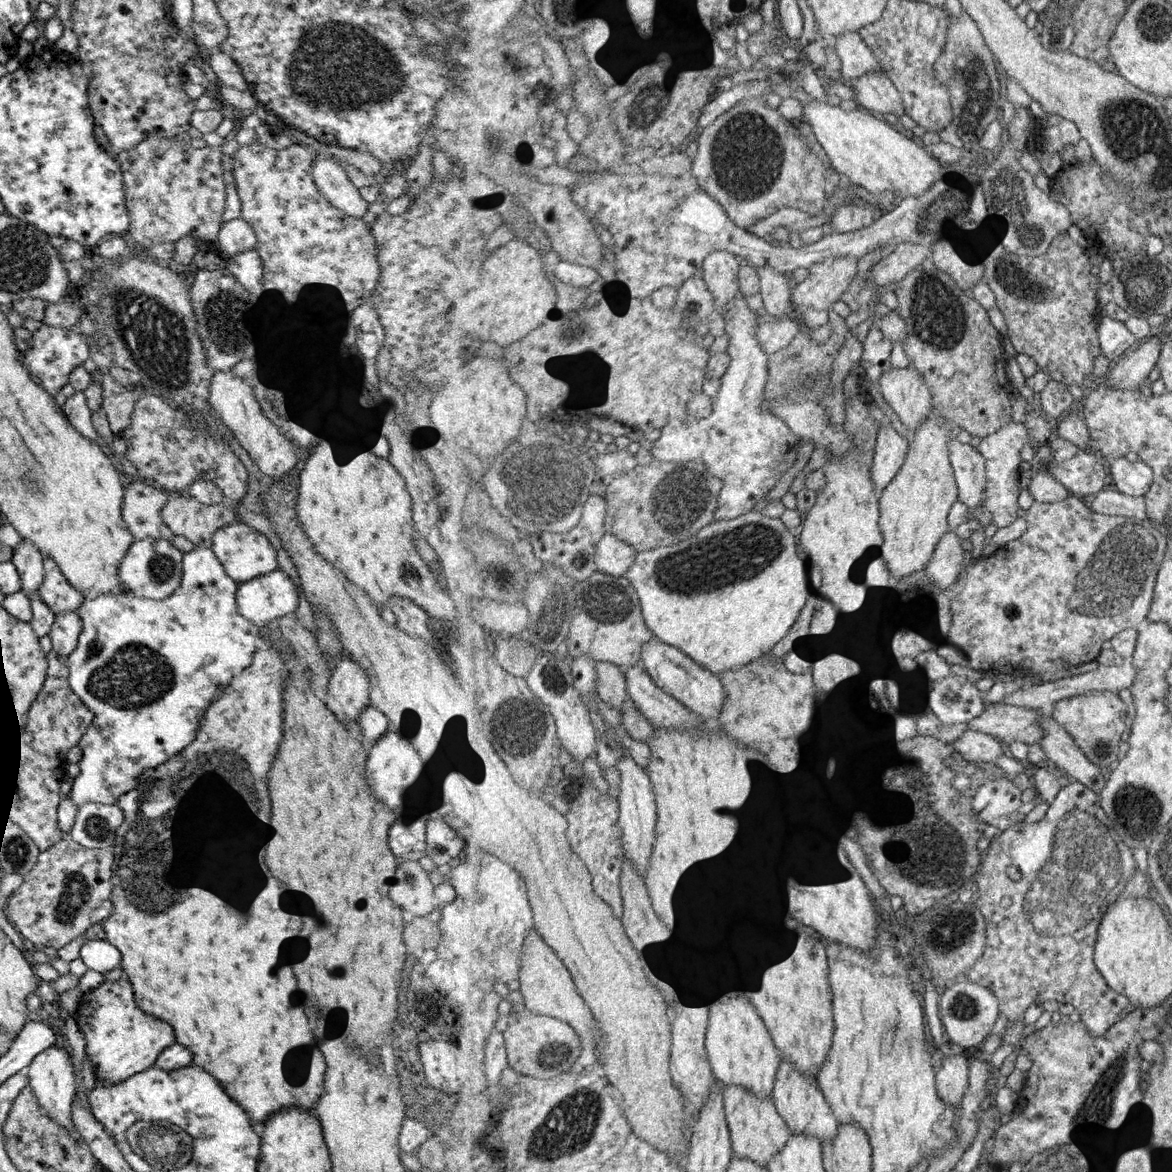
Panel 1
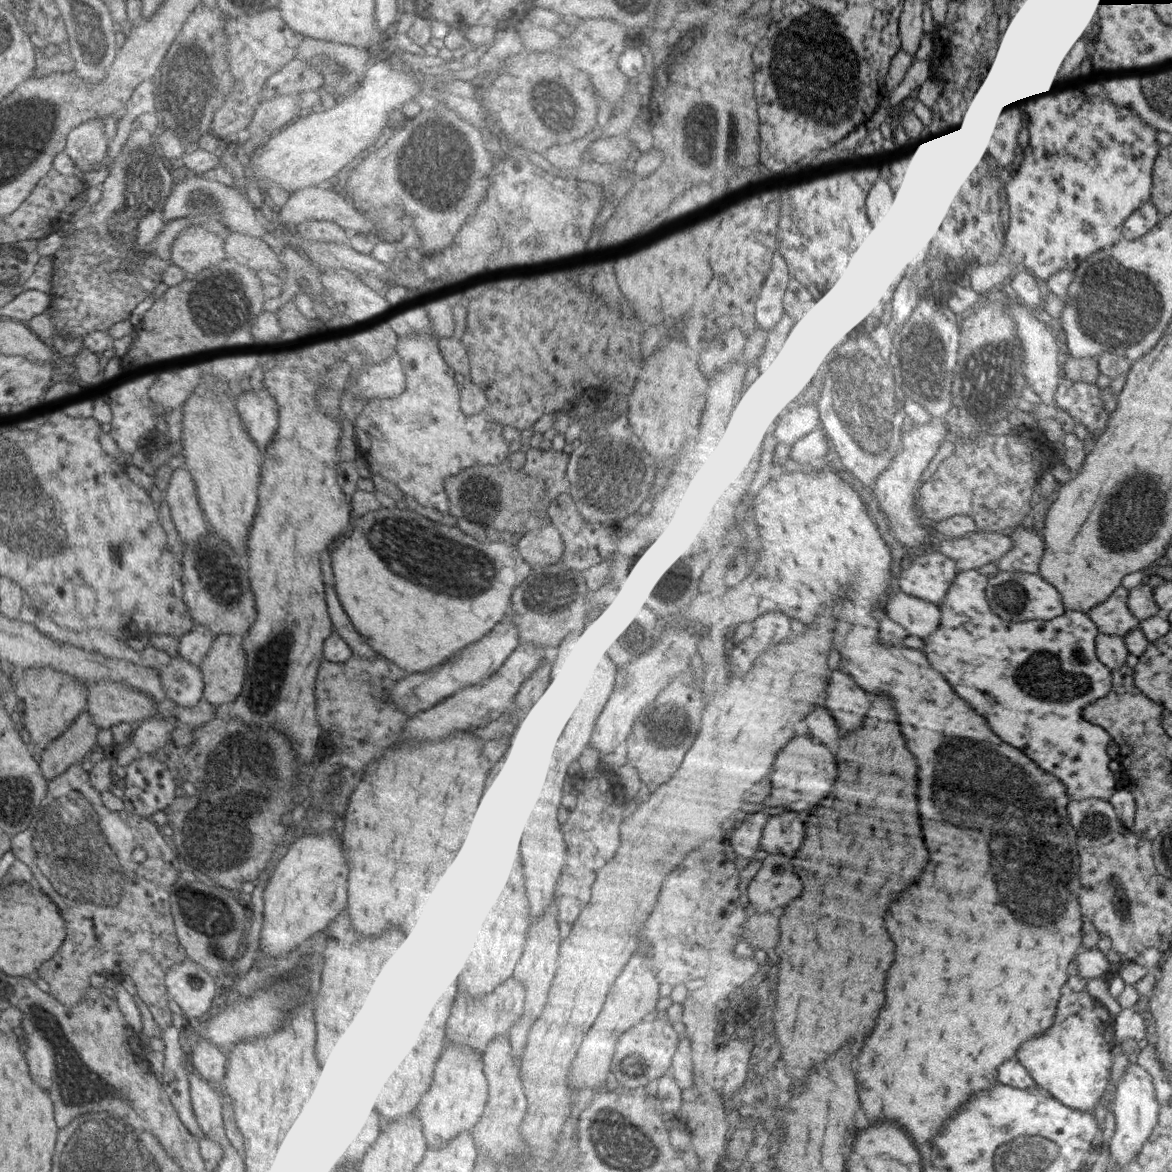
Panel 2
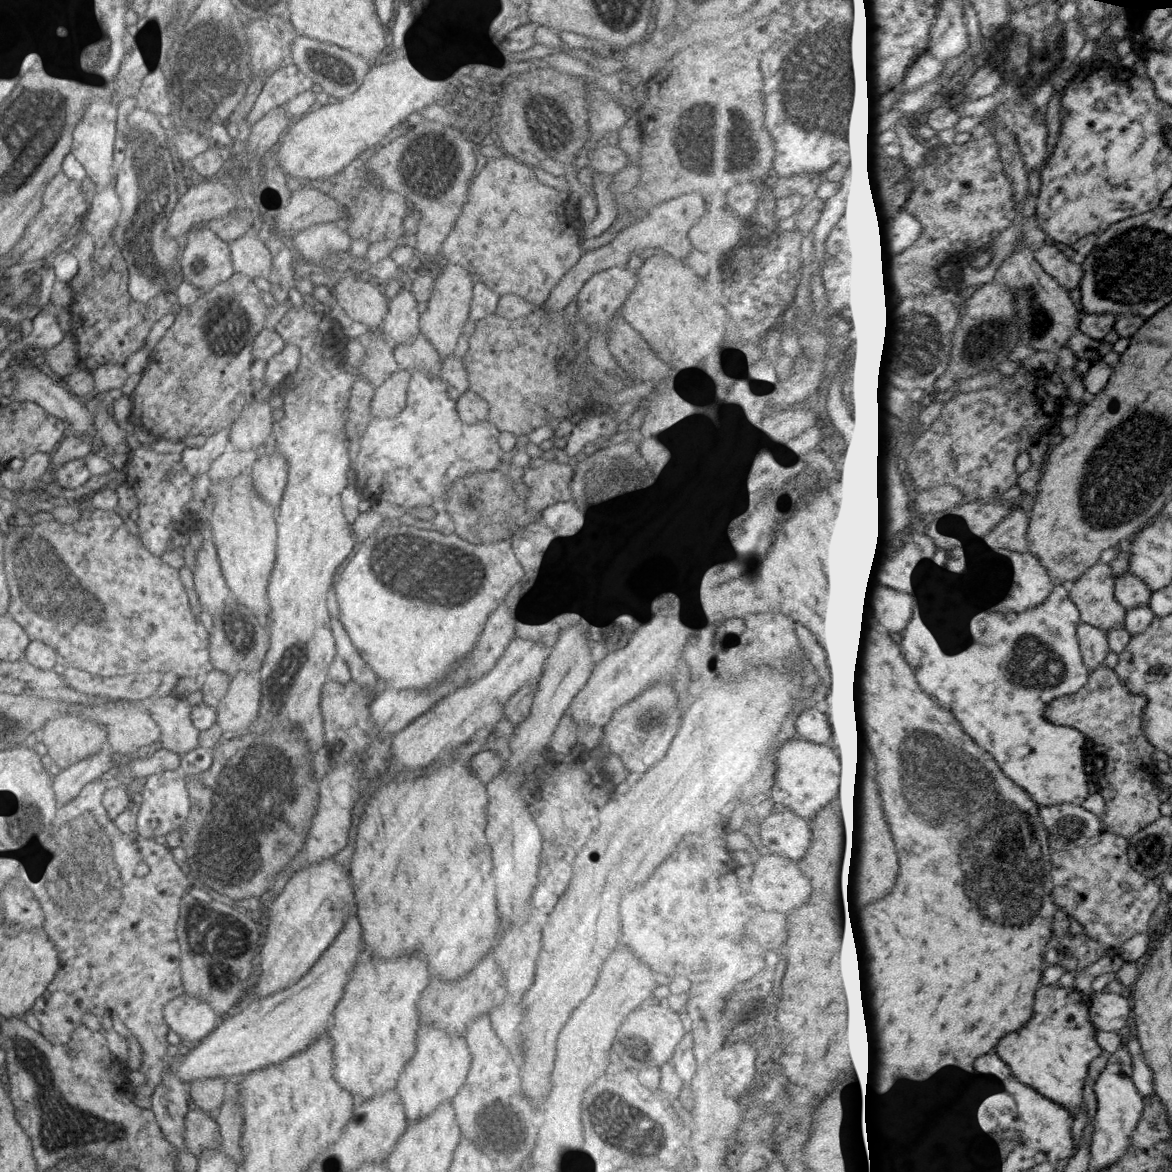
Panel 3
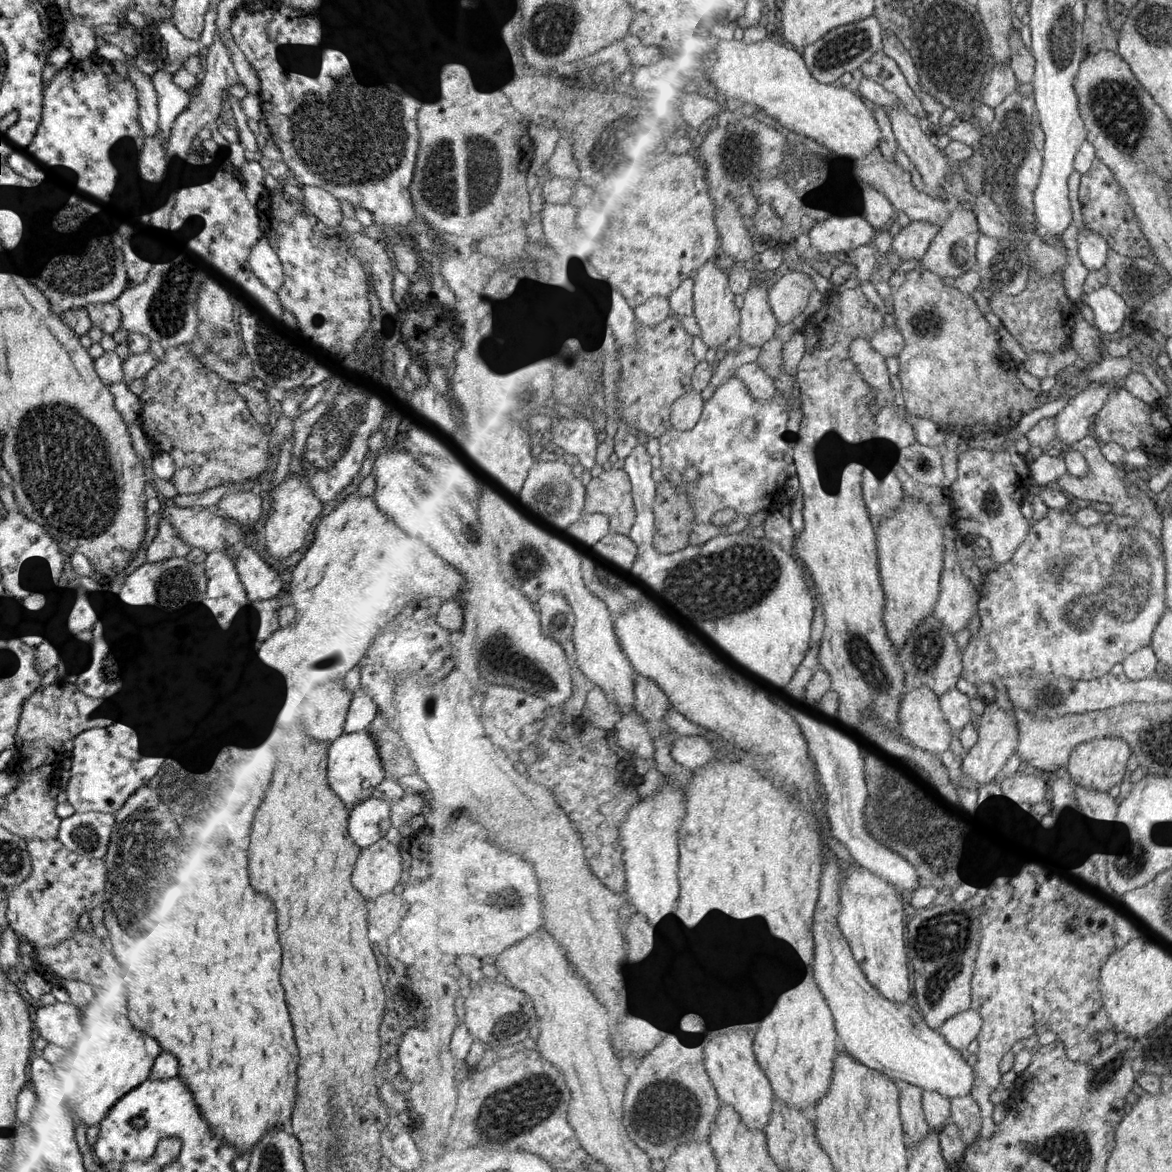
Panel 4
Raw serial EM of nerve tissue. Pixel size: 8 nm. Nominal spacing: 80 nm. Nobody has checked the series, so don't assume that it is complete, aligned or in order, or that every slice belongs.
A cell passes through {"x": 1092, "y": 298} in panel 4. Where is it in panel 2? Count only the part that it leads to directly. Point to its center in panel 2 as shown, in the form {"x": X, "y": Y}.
{"x": 28, "y": 304}

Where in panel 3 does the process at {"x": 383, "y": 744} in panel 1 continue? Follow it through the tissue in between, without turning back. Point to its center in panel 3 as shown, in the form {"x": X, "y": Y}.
{"x": 809, "y": 772}

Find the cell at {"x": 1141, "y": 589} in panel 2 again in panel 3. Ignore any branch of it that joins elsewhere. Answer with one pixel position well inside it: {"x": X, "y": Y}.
{"x": 1132, "y": 591}

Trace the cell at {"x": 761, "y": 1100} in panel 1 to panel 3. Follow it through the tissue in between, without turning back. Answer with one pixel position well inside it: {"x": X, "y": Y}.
{"x": 420, "y": 1156}

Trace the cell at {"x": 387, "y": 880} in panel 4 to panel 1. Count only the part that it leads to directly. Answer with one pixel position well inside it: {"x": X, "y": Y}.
{"x": 410, "y": 889}

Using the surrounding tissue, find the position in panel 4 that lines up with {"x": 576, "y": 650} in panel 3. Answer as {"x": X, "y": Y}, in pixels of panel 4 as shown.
{"x": 592, "y": 631}

